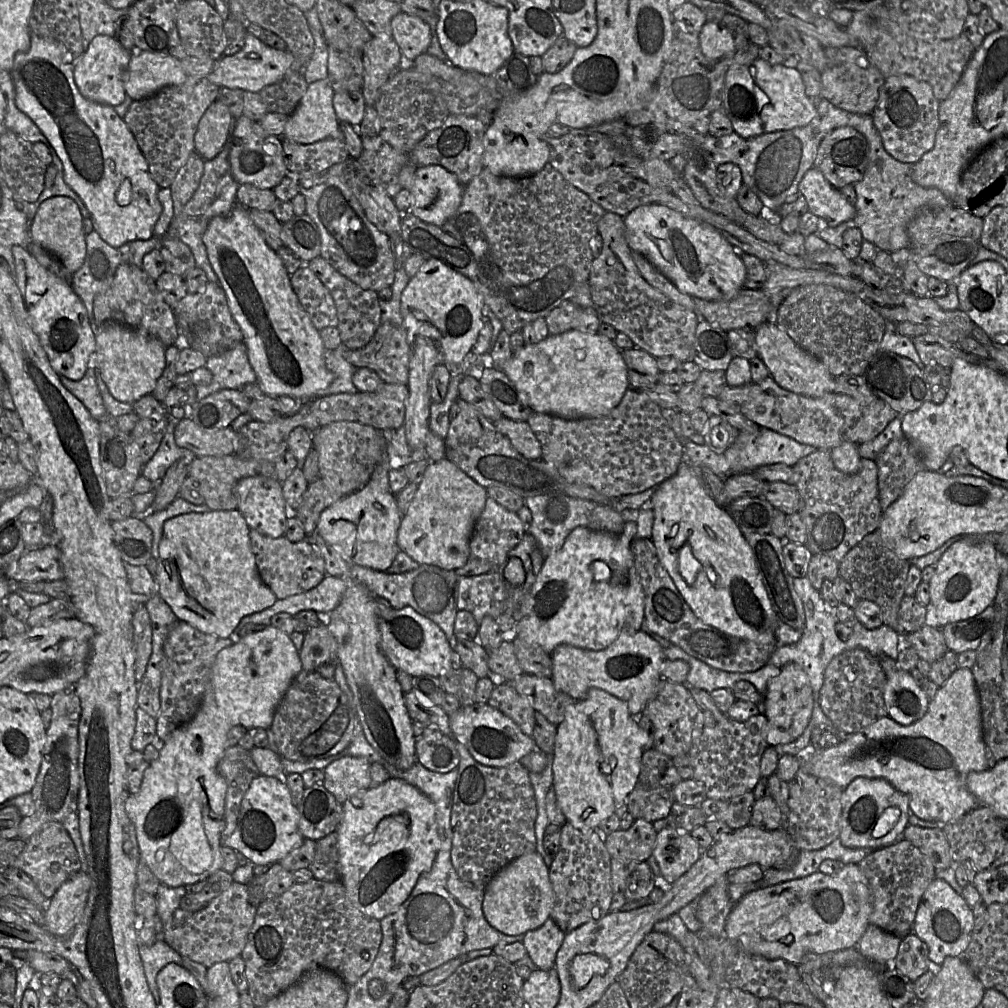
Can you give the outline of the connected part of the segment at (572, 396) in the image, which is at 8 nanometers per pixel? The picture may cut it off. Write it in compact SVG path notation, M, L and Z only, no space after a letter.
M570 330L549 335L536 344L525 344L505 364L503 372L514 383L522 400L535 412L563 419L596 418L608 414L630 387L622 351L607 336Z

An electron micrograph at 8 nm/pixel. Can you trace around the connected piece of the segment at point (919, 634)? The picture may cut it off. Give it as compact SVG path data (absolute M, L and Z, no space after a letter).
M926 624L918 631L906 634L906 643L915 649L921 659L930 663L942 658L948 650L941 628Z

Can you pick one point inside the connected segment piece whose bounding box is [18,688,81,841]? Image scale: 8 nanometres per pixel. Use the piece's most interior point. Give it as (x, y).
(55, 793)

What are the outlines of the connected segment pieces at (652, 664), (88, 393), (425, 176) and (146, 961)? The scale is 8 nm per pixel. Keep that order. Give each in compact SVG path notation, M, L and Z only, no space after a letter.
M625 622L617 639L603 650L586 650L560 644L550 653L553 664L551 679L557 690L575 700L584 697L590 688L599 688L625 701L632 715L642 713L655 695L661 676L661 665L666 660L663 648L645 632L636 631Z
M95 351L89 359L88 368L82 379L75 381L65 376L59 376L60 381L97 420L105 418L107 414L100 394L95 371Z
M436 164L418 167L410 192L410 212L420 220L440 226L461 204L464 185L458 177Z
M162 939L157 940L151 946L140 944L138 950L148 988L159 1006L160 997L156 982L157 974L170 963L181 965L182 956Z

